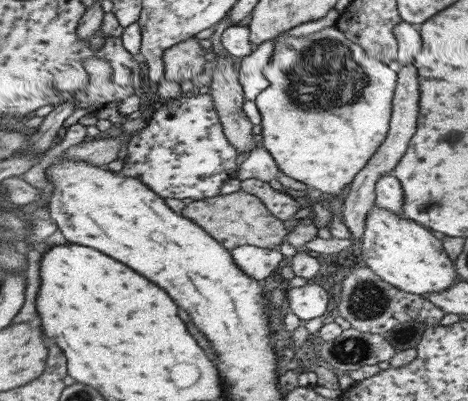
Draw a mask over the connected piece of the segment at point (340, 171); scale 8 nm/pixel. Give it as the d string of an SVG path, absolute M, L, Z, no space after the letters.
M336 26L328 27L308 37L292 37L292 35L281 34L276 41L271 61L263 73L271 82L270 86L263 90L255 101L263 118L261 122L262 131L260 133L263 146L272 153L279 169L286 176L295 178L320 192L324 192L324 194L340 195L346 187L351 186L356 175L367 167L369 160L379 151L380 146L387 139L389 131L388 118L391 118L390 98L392 98L392 90L395 90L394 82L397 82L398 74L394 74L386 63L382 64L380 59L372 58L370 60L363 45L356 44L356 41L350 40L344 35L343 30L338 29Z

